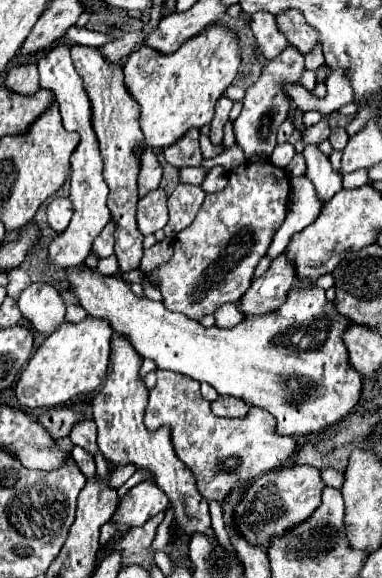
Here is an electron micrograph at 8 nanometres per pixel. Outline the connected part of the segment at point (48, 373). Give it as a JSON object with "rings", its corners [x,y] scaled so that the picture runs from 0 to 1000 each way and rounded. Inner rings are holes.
{"rings":[[[230,547],[209,561],[168,557],[141,578],[115,588],[115,595],[89,609],[73,633],[52,647],[42,668],[47,696],[79,709],[136,706],[152,699],[183,699],[209,685],[251,678],[283,647],[288,585],[293,567],[277,554]]]}

